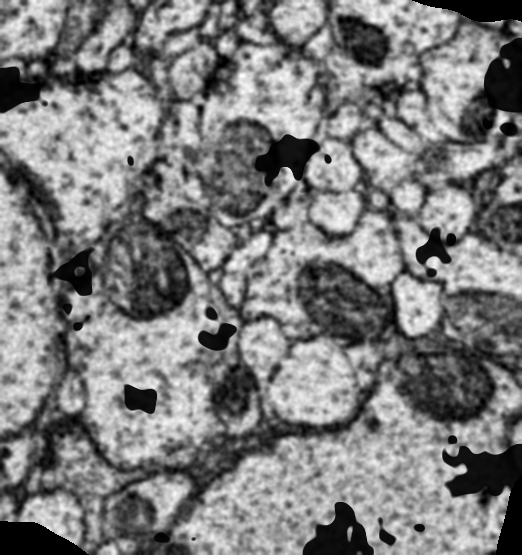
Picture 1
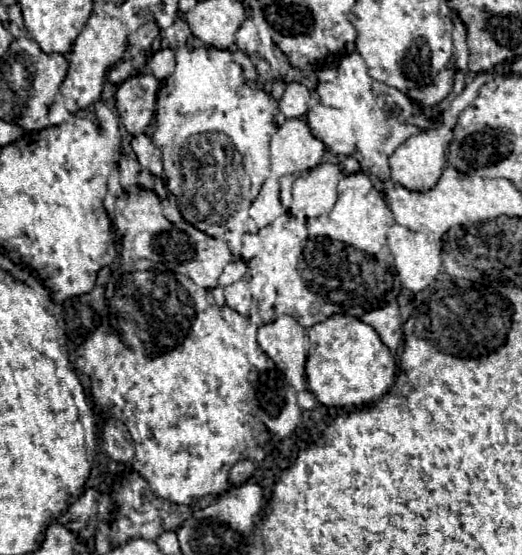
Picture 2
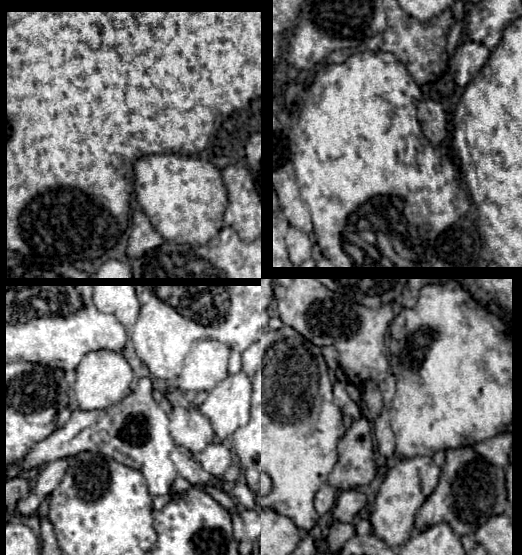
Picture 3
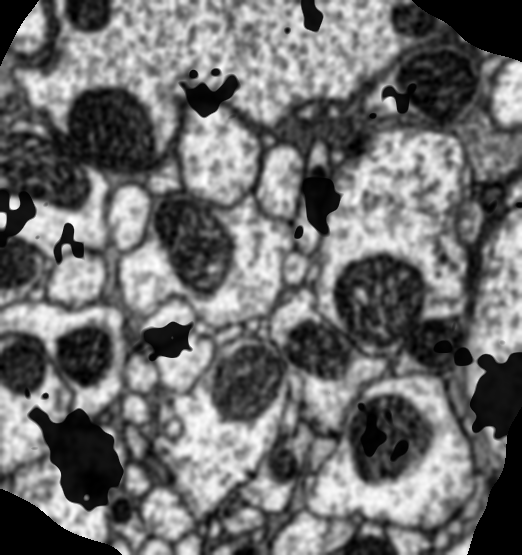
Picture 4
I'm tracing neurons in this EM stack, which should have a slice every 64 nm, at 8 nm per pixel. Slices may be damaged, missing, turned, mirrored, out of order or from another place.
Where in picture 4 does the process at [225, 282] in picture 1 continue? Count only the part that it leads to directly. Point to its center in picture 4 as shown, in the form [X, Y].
[296, 265]

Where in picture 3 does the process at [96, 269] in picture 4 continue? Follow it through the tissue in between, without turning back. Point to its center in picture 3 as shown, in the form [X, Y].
[104, 378]

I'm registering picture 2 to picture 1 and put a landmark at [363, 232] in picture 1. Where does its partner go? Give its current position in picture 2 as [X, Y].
[344, 204]

